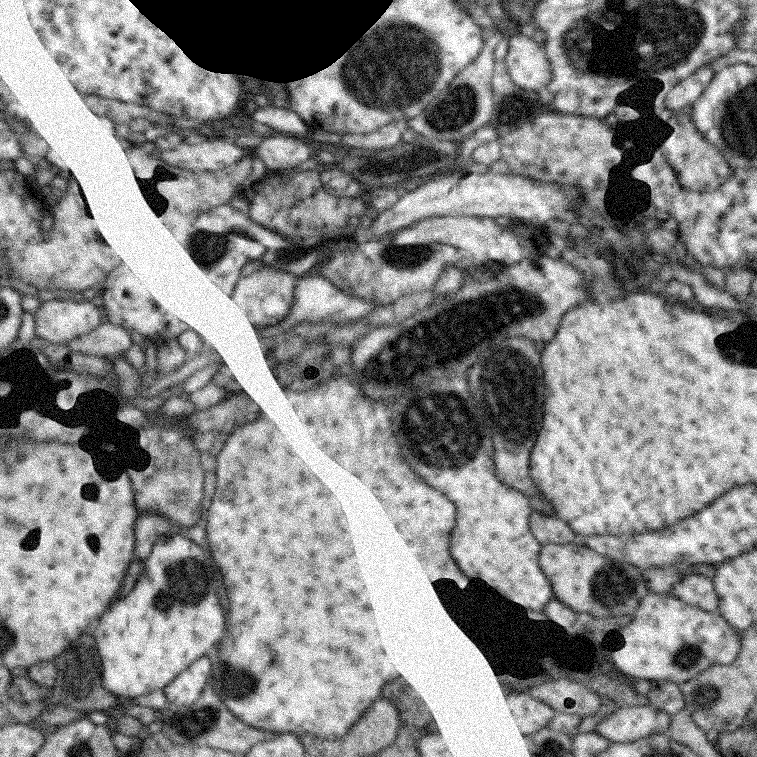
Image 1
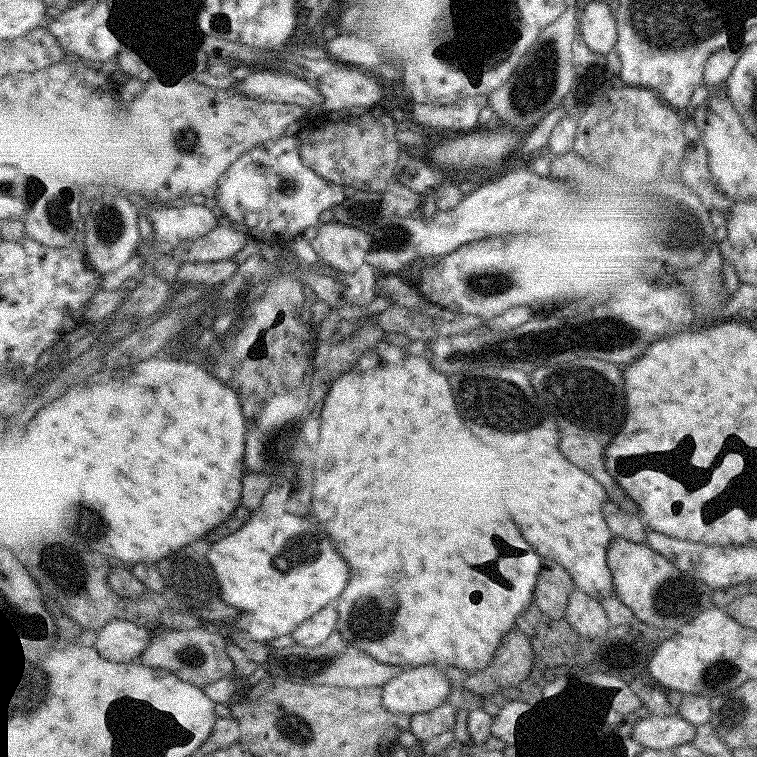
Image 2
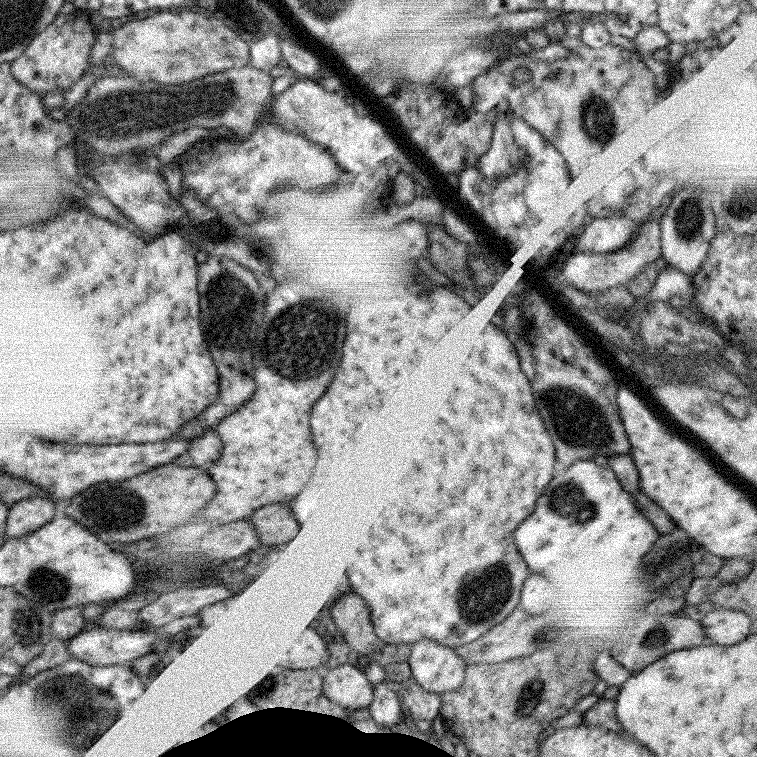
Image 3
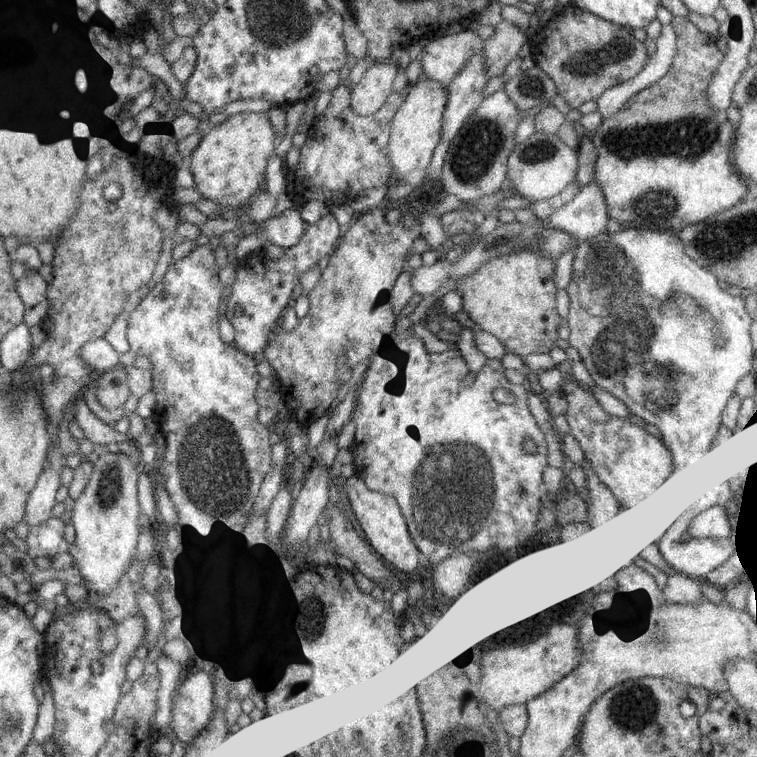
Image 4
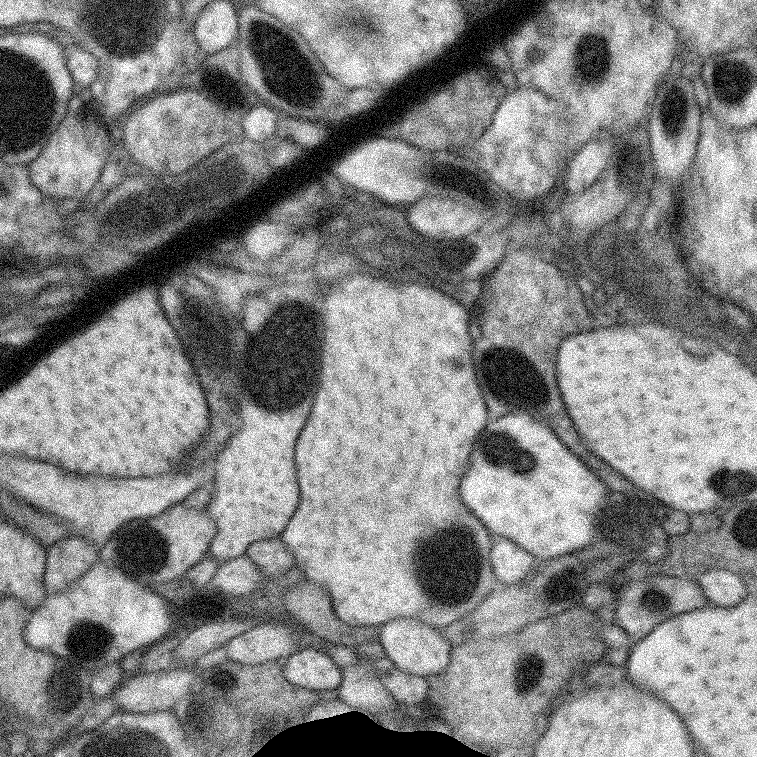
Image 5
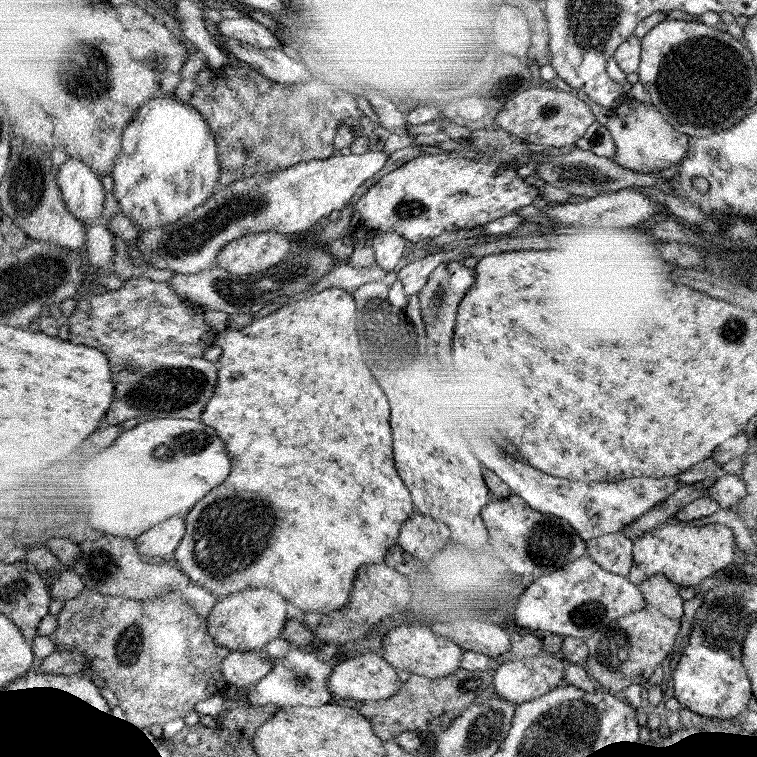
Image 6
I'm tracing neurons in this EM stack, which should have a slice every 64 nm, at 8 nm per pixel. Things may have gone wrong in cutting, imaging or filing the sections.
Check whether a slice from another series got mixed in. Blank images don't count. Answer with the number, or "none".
4

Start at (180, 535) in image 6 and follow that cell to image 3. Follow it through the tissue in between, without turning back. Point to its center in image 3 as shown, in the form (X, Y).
(537, 597)

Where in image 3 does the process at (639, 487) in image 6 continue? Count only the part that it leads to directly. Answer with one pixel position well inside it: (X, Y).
(67, 470)

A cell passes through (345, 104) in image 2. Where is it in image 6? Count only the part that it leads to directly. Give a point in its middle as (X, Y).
(248, 31)

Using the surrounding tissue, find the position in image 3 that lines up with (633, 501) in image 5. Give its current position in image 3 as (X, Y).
(675, 544)

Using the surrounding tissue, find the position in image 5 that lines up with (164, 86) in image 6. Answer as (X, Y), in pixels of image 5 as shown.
(526, 82)

